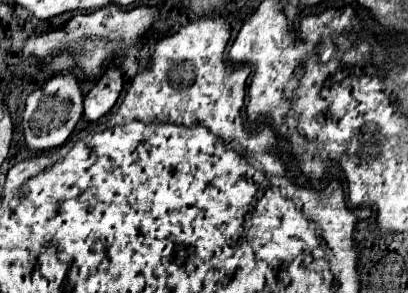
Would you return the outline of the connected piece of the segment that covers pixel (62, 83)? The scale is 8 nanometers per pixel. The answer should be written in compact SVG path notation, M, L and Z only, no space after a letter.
M56 75L48 79L42 89L36 89L26 99L26 109L22 117L22 129L26 147L34 153L44 153L66 143L72 135L78 119L82 117L82 91L74 75Z

